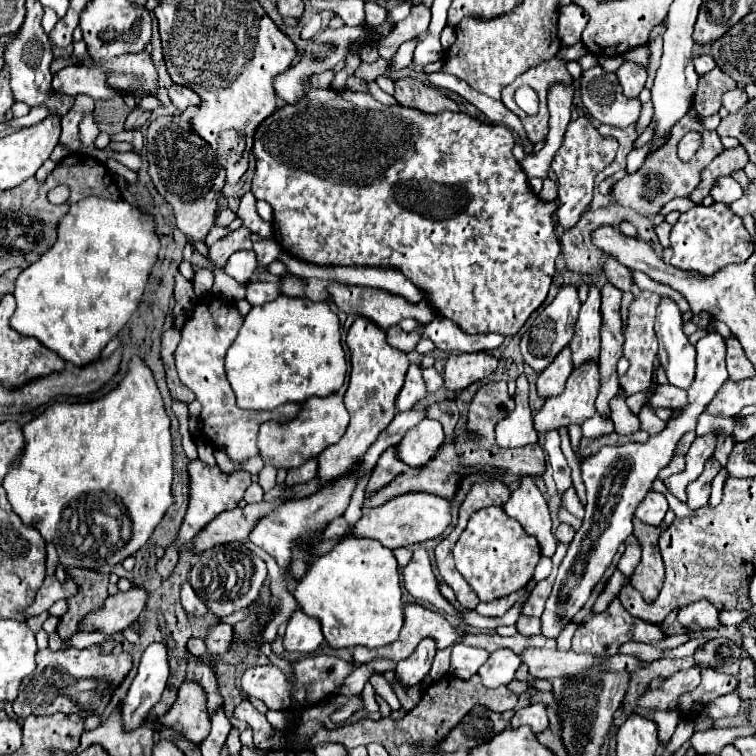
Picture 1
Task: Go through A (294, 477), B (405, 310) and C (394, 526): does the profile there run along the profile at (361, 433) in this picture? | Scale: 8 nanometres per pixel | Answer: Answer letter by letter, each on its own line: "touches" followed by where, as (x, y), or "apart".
A: touches (317, 467)
B: touches (372, 323)
C: apart

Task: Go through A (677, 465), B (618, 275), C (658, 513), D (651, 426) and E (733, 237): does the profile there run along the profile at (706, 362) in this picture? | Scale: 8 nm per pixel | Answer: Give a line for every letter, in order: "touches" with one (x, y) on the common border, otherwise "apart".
A: touches (666, 466)
B: apart
C: touches (640, 502)
D: touches (659, 431)
E: apart

